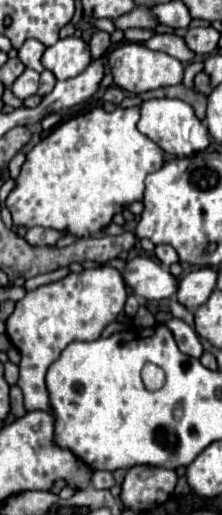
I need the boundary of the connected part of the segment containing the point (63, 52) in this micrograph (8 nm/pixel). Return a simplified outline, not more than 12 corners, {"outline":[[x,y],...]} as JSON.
{"outline":[[59,39],[41,63],[55,79],[85,71],[91,55],[83,39]]}

